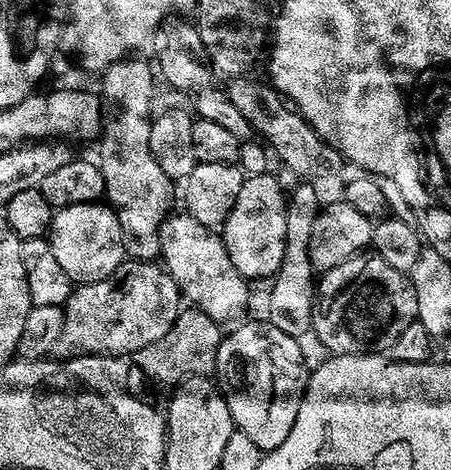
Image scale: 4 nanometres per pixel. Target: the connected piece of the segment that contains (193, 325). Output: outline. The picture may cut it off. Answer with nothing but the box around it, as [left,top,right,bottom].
[134,307,222,386]

